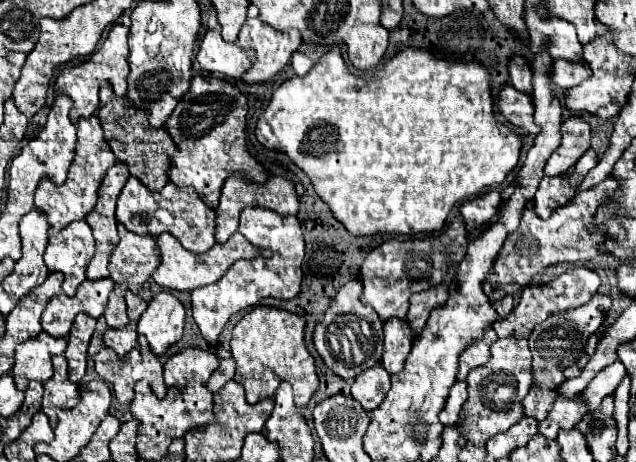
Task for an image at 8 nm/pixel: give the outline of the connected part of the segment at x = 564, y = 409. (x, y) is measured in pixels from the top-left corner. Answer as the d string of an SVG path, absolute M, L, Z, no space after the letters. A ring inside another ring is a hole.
M577 394L575 398L559 396L555 406L553 406L553 410L549 412L549 416L543 422L539 422L539 434L543 434L545 438L553 440L561 428L563 430L575 428L575 424L587 412L589 412L589 406L585 406L583 394Z

